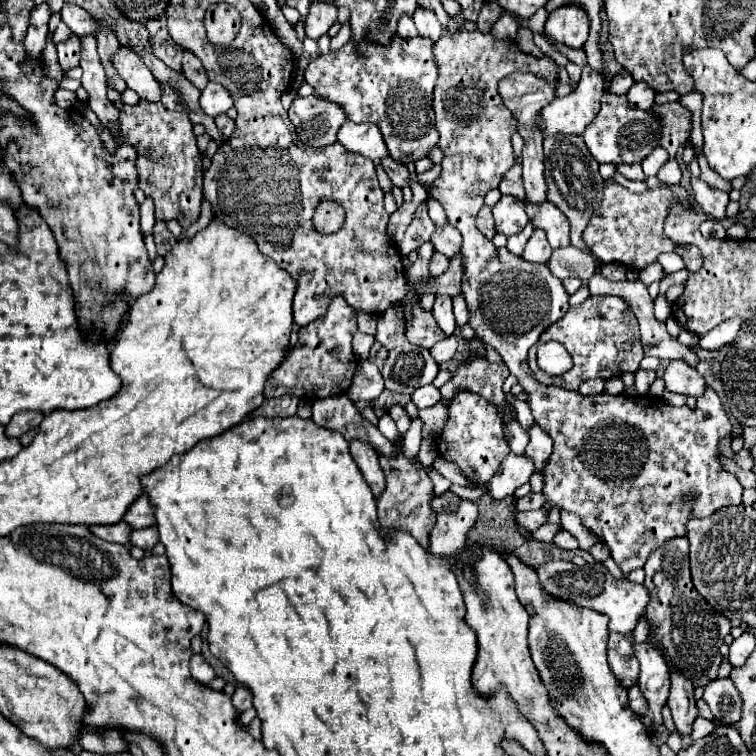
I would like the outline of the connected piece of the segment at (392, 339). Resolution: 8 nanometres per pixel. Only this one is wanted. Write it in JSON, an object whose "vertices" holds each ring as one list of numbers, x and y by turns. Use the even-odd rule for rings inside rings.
{"vertices":[[397,304,393,308,389,308,389,312,381,314,377,319,377,340,387,348,389,356,385,360,385,366,383,366,383,378,385,378,385,388,391,390,391,392,397,392,397,394,413,394,415,386,409,386,407,382,415,376,419,376,419,384,425,386,425,384,431,384,439,372,439,366,437,362,433,360,431,352,425,348,417,348,415,344,409,344,407,336,405,336,405,314,403,312,397,312],[401,326,401,330,397,328]]}

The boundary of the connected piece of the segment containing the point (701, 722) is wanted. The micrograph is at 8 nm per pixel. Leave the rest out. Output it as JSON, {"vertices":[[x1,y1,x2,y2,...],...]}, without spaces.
{"vertices":[[697,716,697,720,693,722,693,732,691,732,691,740,699,740,703,736,707,736,709,732,713,732,713,722,705,720,701,716]]}

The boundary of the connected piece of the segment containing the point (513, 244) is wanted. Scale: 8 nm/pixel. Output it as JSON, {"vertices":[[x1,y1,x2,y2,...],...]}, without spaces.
{"vertices":[[529,220,529,224,523,228,523,232,519,232,519,234,513,234,513,236,509,236,509,242,507,242,507,250,509,252,513,252,515,256,521,256,521,252,523,252,523,248,525,248,525,242,529,240,529,236,533,234,533,222]]}

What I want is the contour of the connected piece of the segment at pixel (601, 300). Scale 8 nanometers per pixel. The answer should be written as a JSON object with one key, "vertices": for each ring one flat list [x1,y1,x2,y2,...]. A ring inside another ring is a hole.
{"vertices":[[589,296,583,304,569,308,569,312,553,324,553,328,545,330,545,336,529,350,529,366,533,378,545,386,557,384,565,390,579,390,581,382,589,378,613,378,621,376,623,372,637,372,639,362,643,360,643,348,639,340,639,324,637,318,631,314,627,304,619,296],[547,340,561,342,573,358,573,368,563,376,551,378,543,370,537,368,537,346]]}

